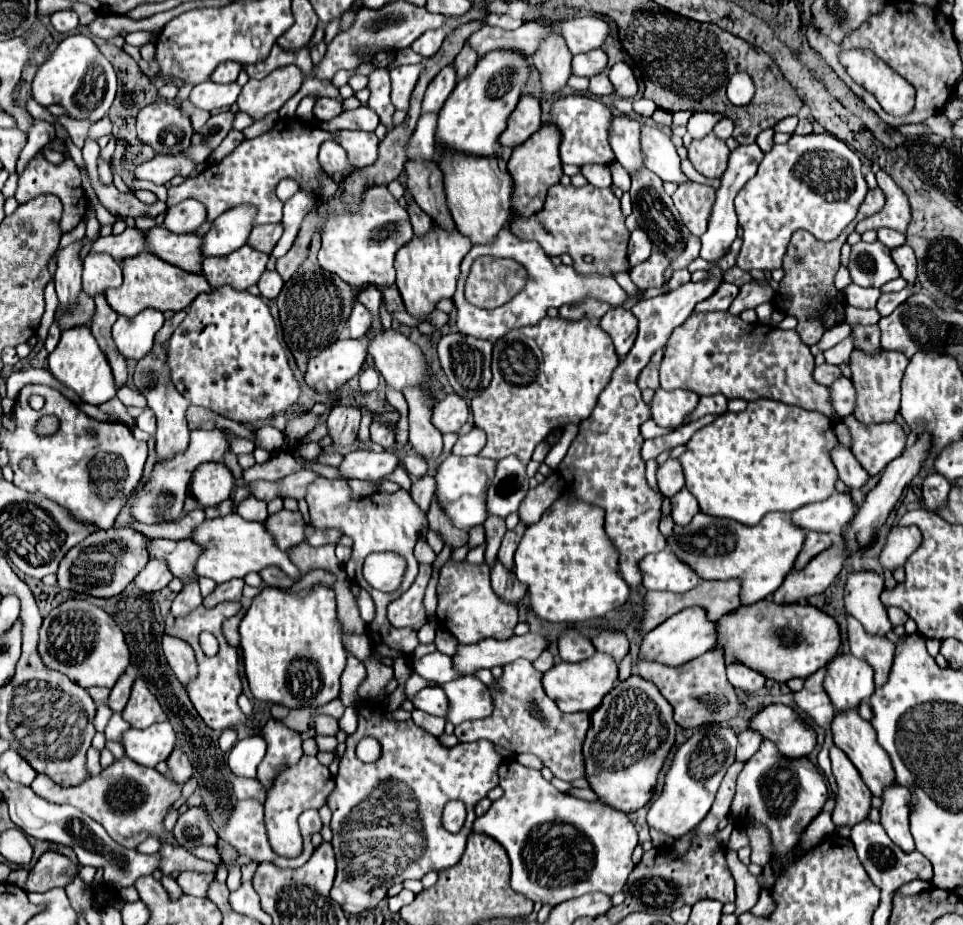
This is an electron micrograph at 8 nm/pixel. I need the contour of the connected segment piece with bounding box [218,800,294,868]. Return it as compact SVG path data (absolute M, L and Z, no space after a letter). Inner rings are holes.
M238 802L218 836L230 842L234 848L238 848L240 856L246 854L256 862L274 862L282 868L294 868L294 858L284 858L270 848L264 830L264 808L260 802Z

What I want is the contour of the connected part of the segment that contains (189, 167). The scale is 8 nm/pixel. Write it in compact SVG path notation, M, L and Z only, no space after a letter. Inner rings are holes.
M184 152L180 154L156 154L150 162L136 168L138 180L150 180L154 184L168 184L174 176L190 176L196 162L192 162Z

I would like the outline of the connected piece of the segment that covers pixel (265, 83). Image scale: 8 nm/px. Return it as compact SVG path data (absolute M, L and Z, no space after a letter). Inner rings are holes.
M284 66L262 80L248 80L238 96L238 108L254 120L264 118L272 110L280 110L302 86L304 76L298 66Z

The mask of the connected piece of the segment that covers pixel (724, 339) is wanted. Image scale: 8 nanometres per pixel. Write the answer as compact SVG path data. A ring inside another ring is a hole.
M694 312L678 326L664 350L660 364L660 388L688 388L706 394L724 394L728 400L770 398L816 410L828 418L840 418L832 408L830 388L814 380L814 356L796 330L780 330L768 324L746 324L730 312Z

